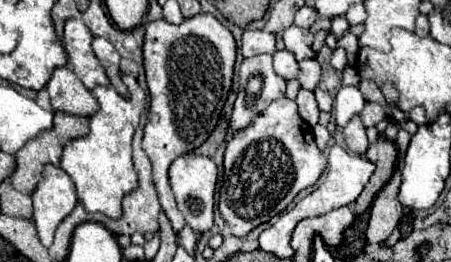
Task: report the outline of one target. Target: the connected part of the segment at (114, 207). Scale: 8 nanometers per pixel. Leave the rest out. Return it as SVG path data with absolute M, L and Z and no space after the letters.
M123 76L125 86L129 88L129 100L121 98L113 86L95 86L93 96L99 102L99 112L91 116L89 122L89 136L85 138L75 138L71 140L61 158L61 170L65 170L75 188L81 204L85 206L87 212L101 212L113 220L119 220L123 214L121 202L131 190L135 190L137 174L133 168L133 158L131 158L131 142L135 128L139 126L141 114L145 110L145 92L137 84L133 76Z

